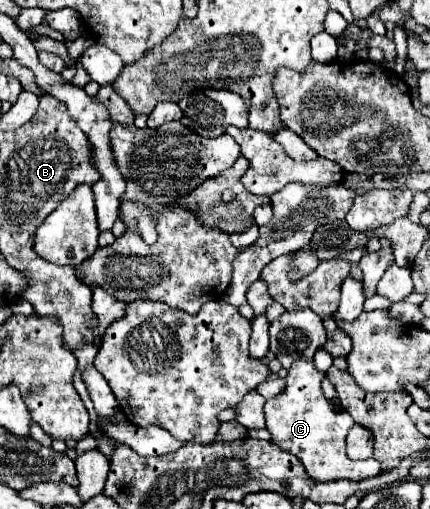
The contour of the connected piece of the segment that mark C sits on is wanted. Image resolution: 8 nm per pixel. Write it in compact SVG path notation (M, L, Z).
M298 360L288 370L286 386L282 394L266 400L264 414L266 414L266 428L272 434L270 442L278 448L294 454L306 468L308 476L318 482L330 480L366 480L382 472L382 464L376 458L368 460L350 460L346 456L346 436L348 430L356 424L346 410L336 410L332 400L328 400L320 388L324 374L320 374L312 362Z

